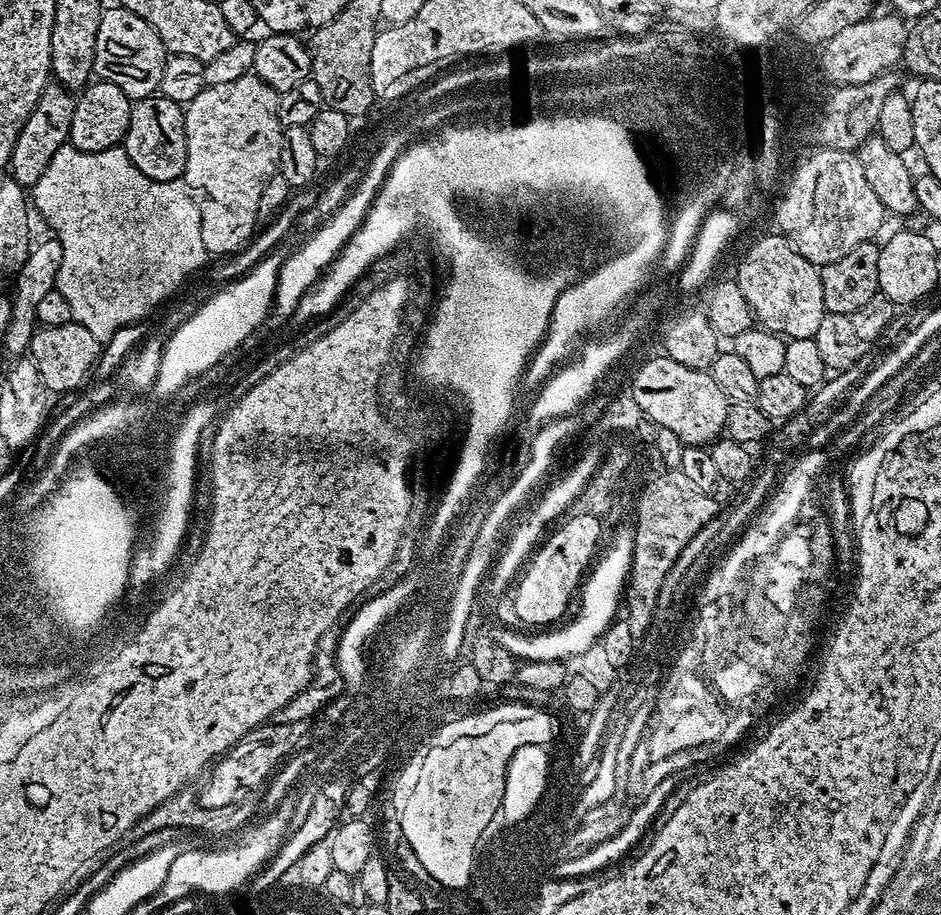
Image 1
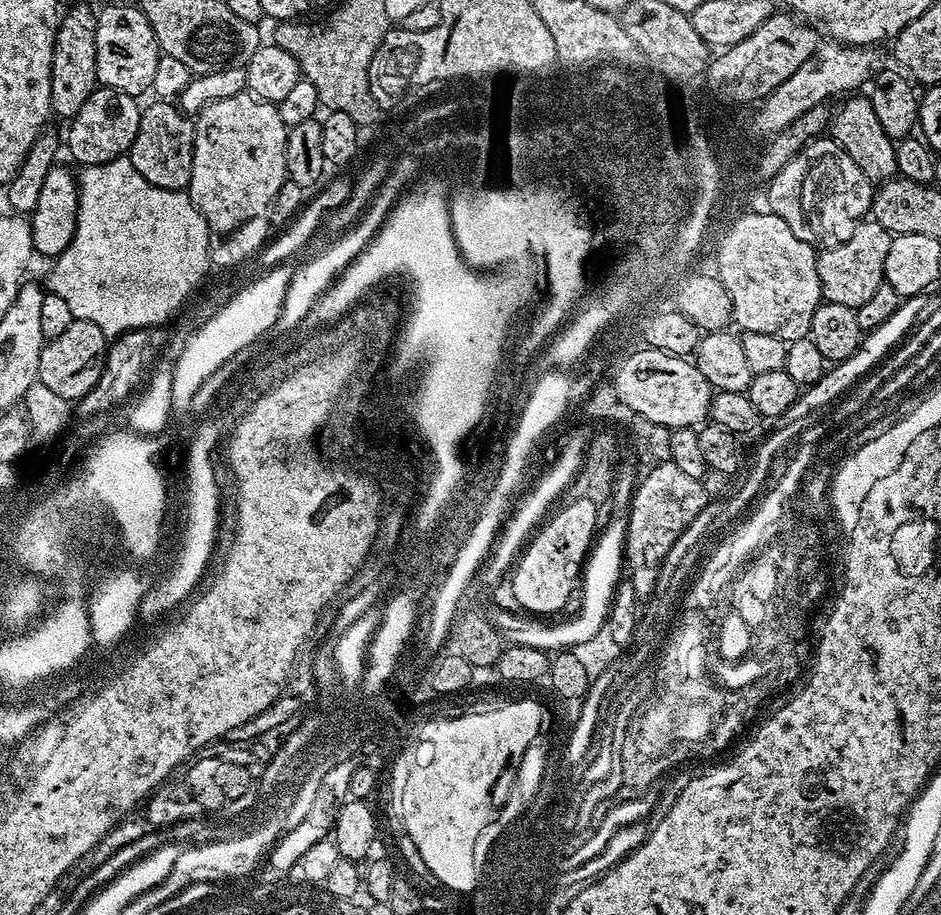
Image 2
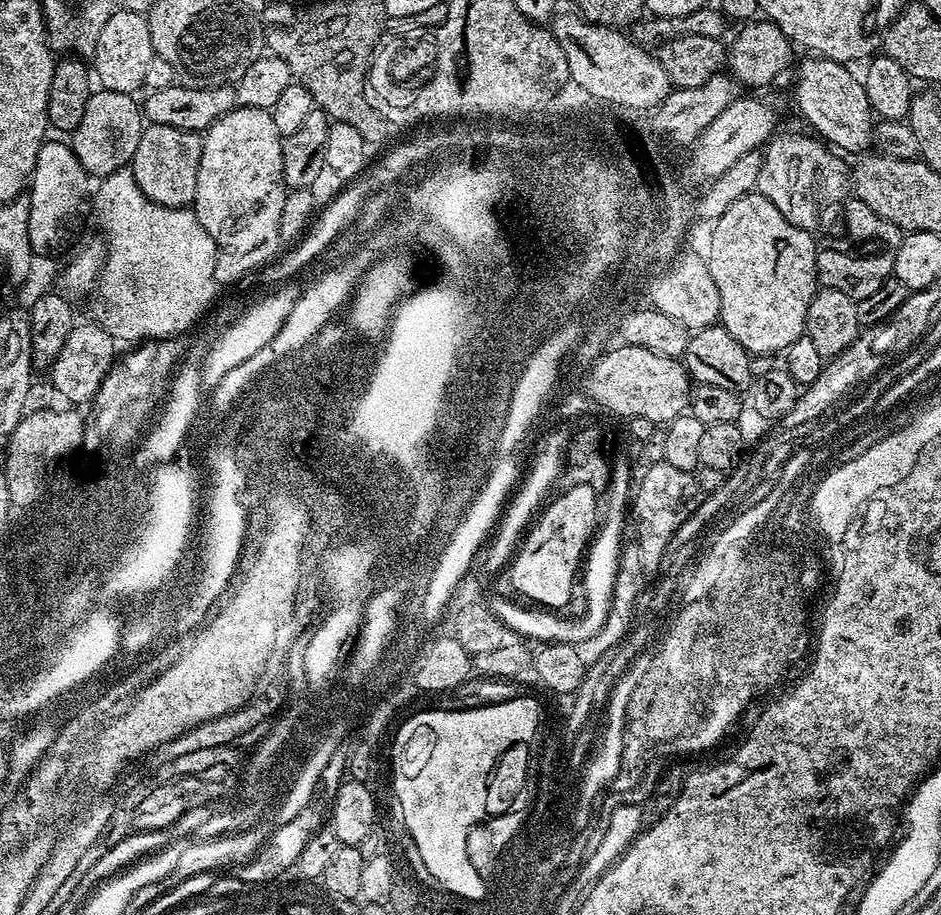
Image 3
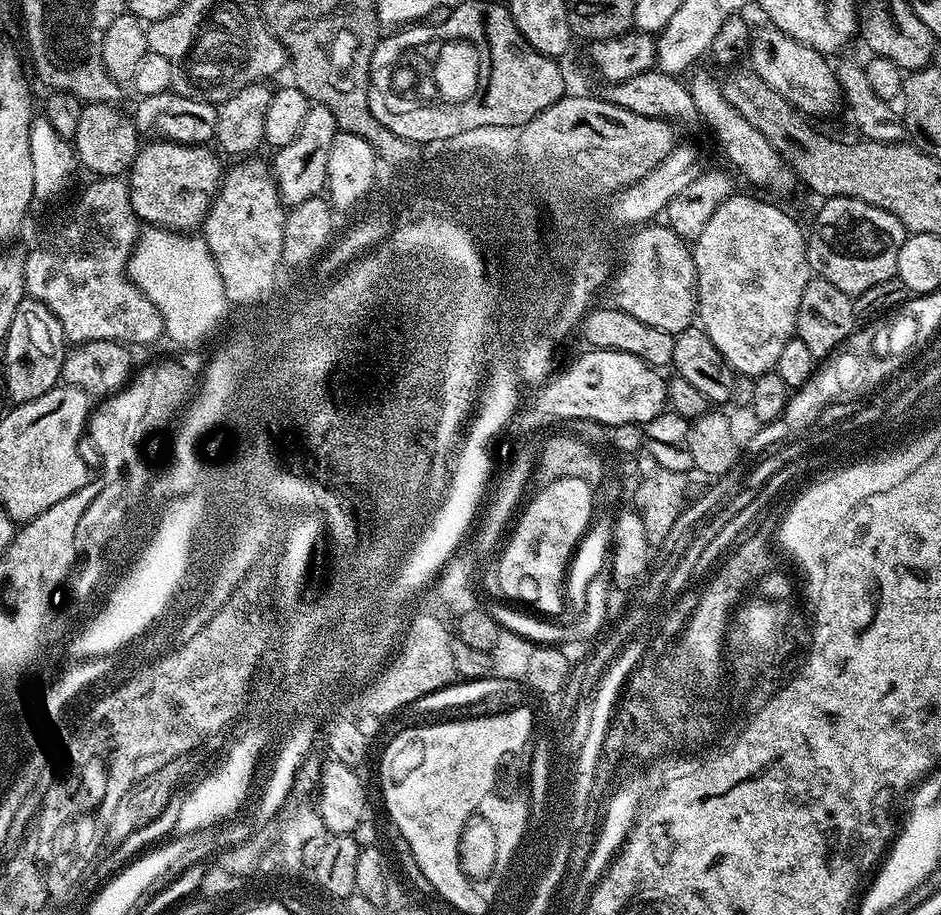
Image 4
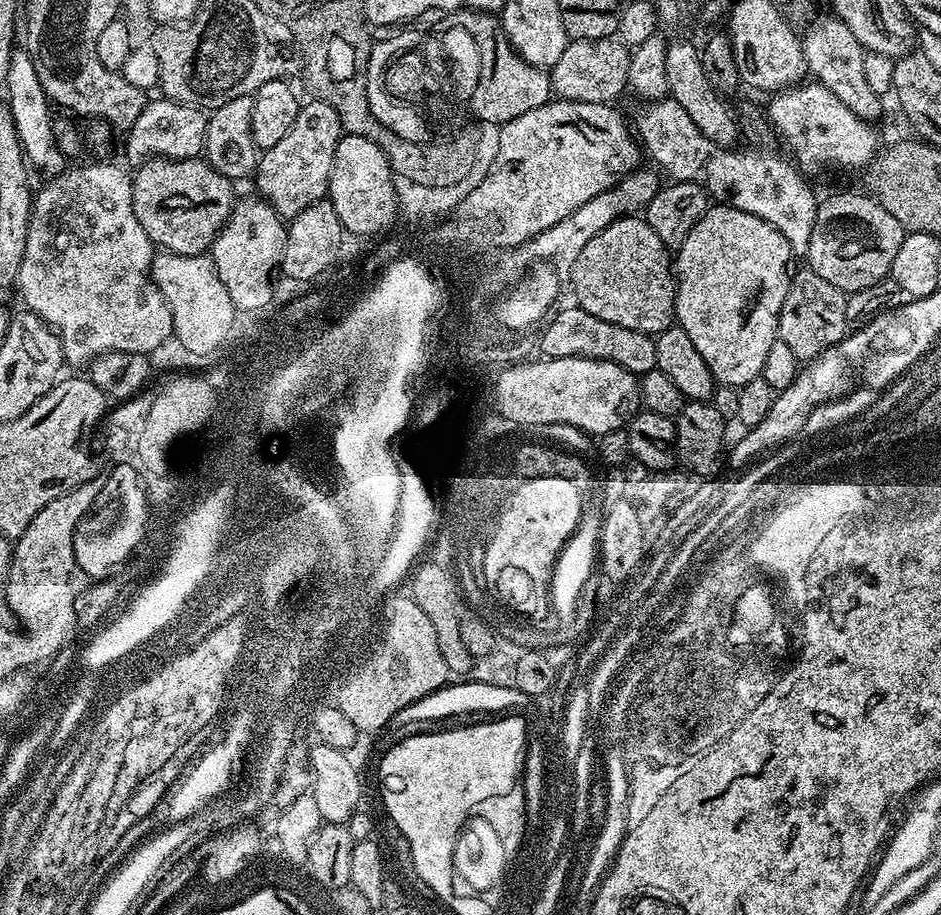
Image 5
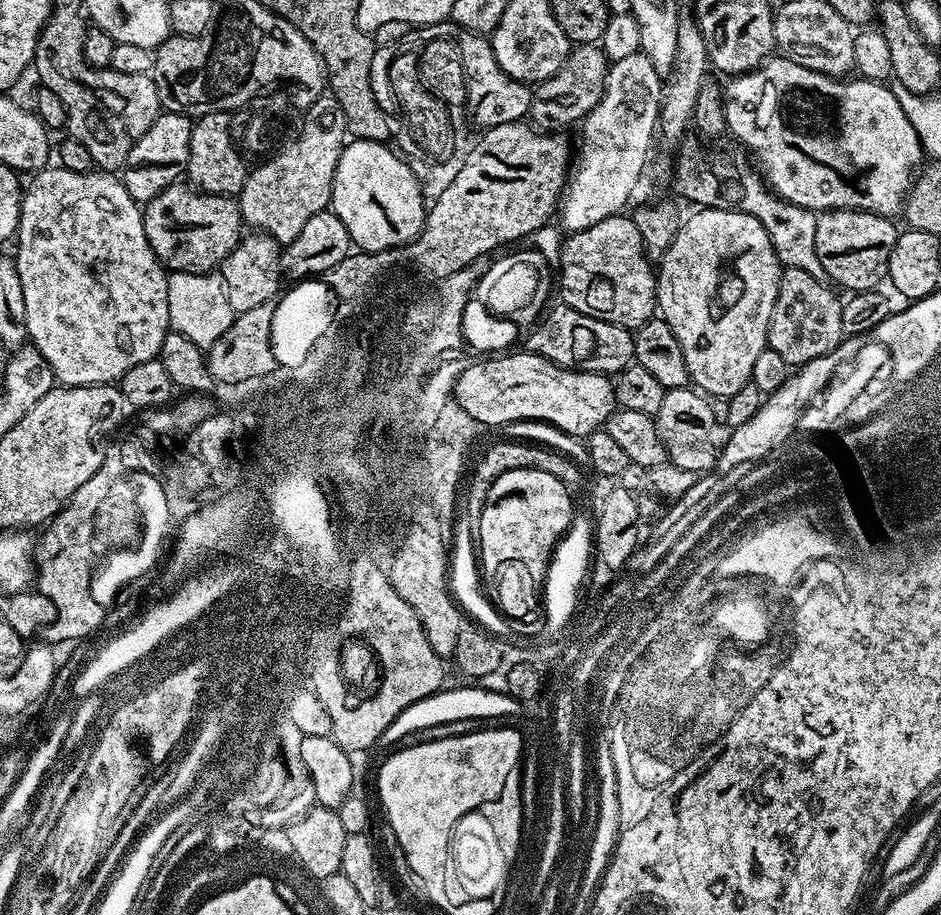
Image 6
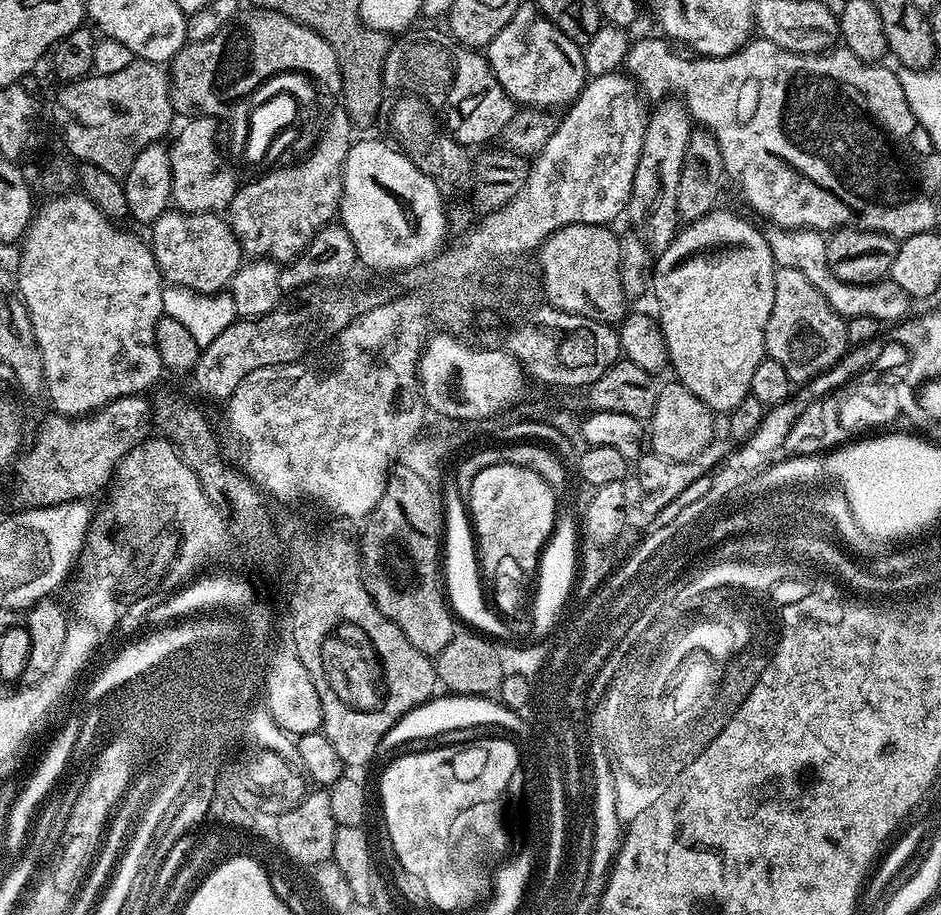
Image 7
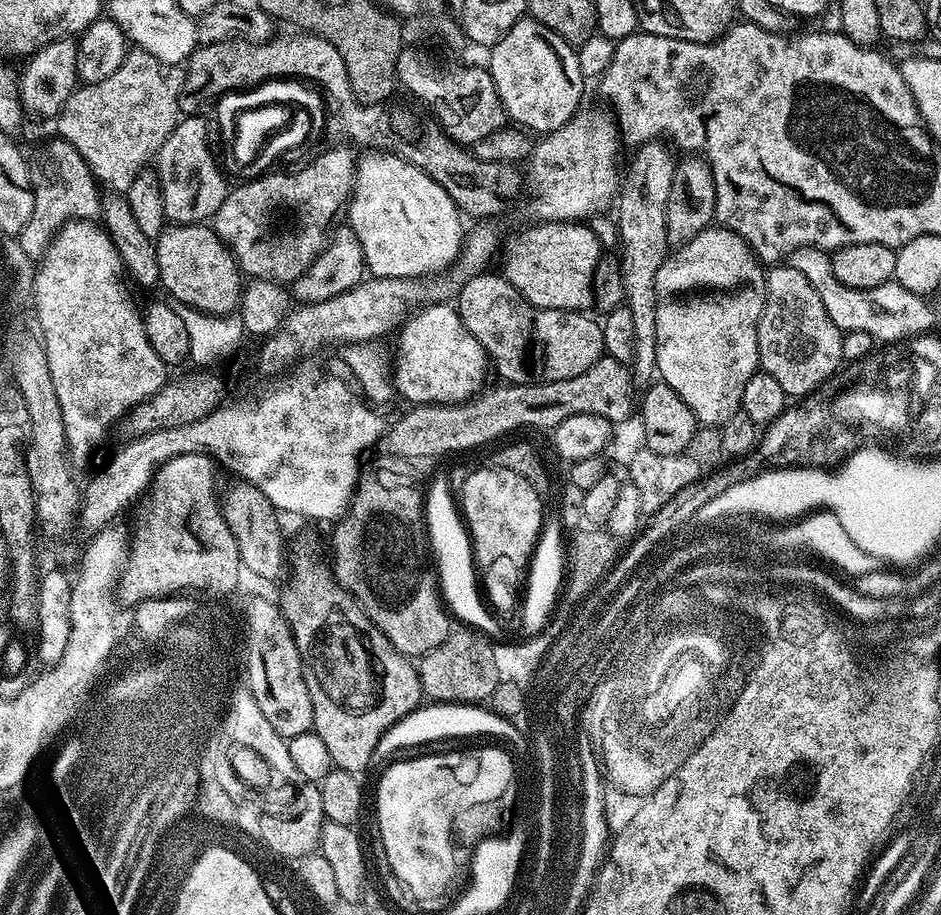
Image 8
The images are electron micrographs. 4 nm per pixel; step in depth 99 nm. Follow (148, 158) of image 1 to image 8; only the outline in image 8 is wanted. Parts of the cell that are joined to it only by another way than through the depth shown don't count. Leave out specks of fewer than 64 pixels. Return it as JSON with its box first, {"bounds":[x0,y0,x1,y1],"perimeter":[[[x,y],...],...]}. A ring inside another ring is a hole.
{"bounds":[155,224,242,316],"perimeter":[[[172,224],[155,241],[159,287],[165,288],[177,305],[224,316],[237,311],[242,291],[242,273],[232,251],[222,242],[215,227],[203,224]]]}

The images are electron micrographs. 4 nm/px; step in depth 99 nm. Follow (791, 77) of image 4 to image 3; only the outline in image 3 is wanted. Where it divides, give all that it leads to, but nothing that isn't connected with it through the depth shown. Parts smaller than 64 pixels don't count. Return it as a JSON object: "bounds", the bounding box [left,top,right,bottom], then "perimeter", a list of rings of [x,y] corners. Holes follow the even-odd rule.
{"bounds":[796,59,874,154],"perimeter":[[[808,59],[812,60],[802,61],[796,72],[796,104],[801,114],[808,119],[809,126],[813,128],[811,131],[821,141],[835,146],[844,154],[863,153],[867,149],[864,147],[872,144],[874,113],[866,98],[861,77],[857,73],[855,76],[851,72],[853,69],[839,60]]]}

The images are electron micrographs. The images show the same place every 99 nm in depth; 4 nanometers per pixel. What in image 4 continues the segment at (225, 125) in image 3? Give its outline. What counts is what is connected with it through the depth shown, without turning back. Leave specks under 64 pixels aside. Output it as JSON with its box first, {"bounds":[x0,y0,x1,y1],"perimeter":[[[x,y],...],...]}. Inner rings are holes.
{"bounds":[202,158,286,306],"perimeter":[[[254,158],[233,163],[236,165],[223,173],[220,191],[202,225],[203,238],[216,257],[224,293],[232,306],[256,306],[271,297],[274,292],[270,281],[271,267],[282,258],[286,205],[276,189],[276,177],[272,175],[271,167],[265,161],[263,164],[260,160],[250,159]]]}

